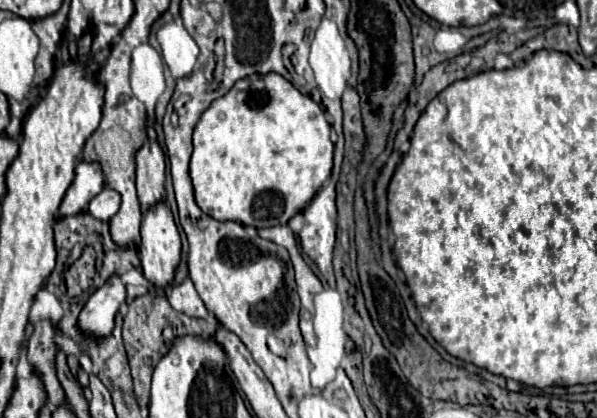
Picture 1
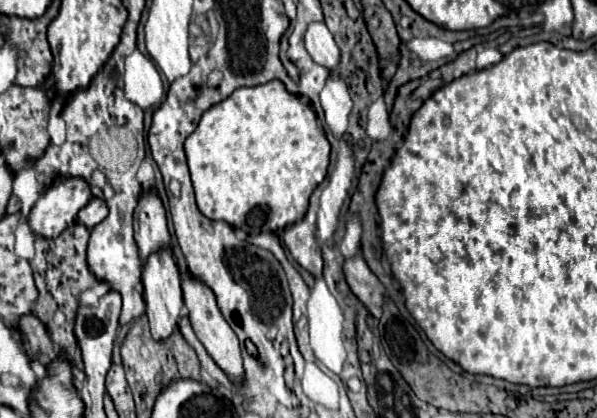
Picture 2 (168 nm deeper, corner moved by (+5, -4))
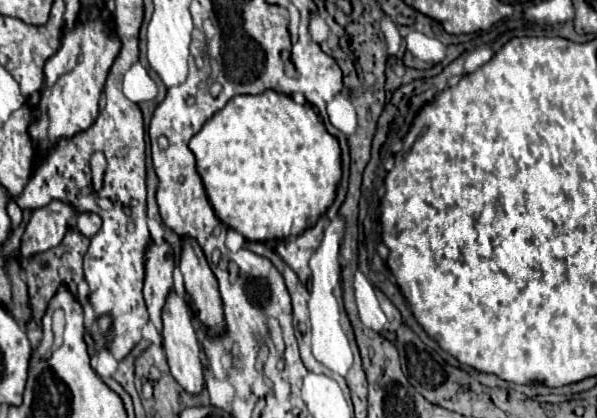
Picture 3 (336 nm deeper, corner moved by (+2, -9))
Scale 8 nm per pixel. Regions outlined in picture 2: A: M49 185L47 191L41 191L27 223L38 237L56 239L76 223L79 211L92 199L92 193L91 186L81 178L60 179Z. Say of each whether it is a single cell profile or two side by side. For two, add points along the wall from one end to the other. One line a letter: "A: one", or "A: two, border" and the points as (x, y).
A: one

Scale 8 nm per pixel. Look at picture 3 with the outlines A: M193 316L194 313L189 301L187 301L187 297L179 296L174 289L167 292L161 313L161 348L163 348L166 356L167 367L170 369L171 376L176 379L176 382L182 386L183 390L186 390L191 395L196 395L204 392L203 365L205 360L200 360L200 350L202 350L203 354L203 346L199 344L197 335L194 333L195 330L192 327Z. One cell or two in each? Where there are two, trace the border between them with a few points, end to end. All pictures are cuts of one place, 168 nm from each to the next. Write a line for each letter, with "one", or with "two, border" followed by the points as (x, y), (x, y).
A: one

